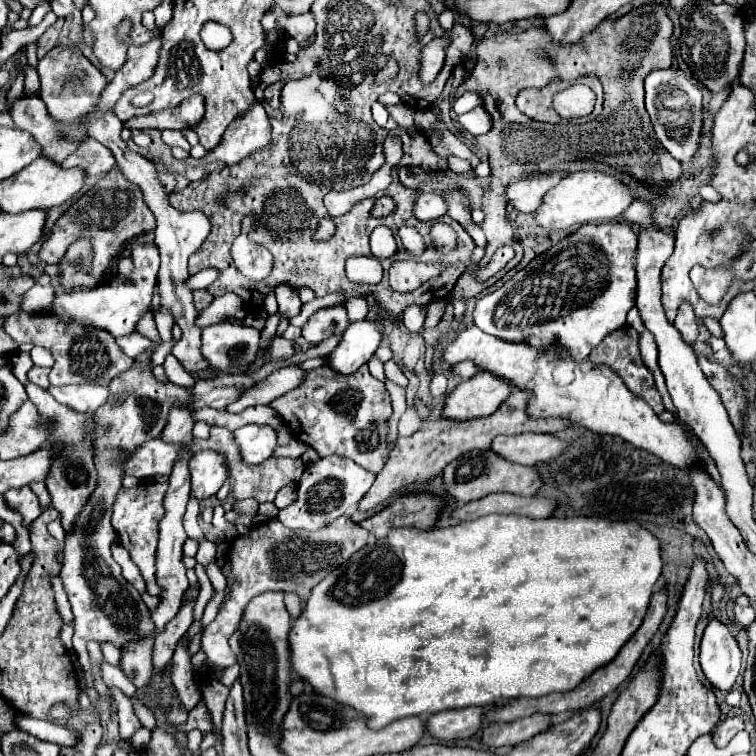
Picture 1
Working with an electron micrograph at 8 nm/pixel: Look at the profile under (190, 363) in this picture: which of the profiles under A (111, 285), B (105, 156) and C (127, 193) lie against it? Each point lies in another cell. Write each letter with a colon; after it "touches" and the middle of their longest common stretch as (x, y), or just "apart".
A: touches (159, 261)
B: touches (105, 147)
C: touches (142, 194)

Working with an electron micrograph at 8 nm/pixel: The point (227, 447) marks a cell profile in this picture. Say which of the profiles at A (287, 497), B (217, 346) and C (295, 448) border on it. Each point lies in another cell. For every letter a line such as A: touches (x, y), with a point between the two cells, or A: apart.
A: touches (280, 488)
B: apart
C: touches (287, 456)

